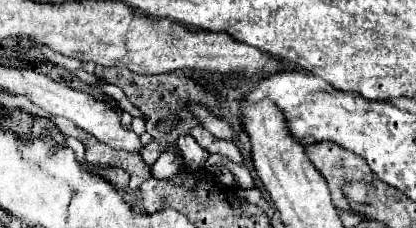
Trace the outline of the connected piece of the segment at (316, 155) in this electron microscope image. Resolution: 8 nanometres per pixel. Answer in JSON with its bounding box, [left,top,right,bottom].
[305,142,373,210]

